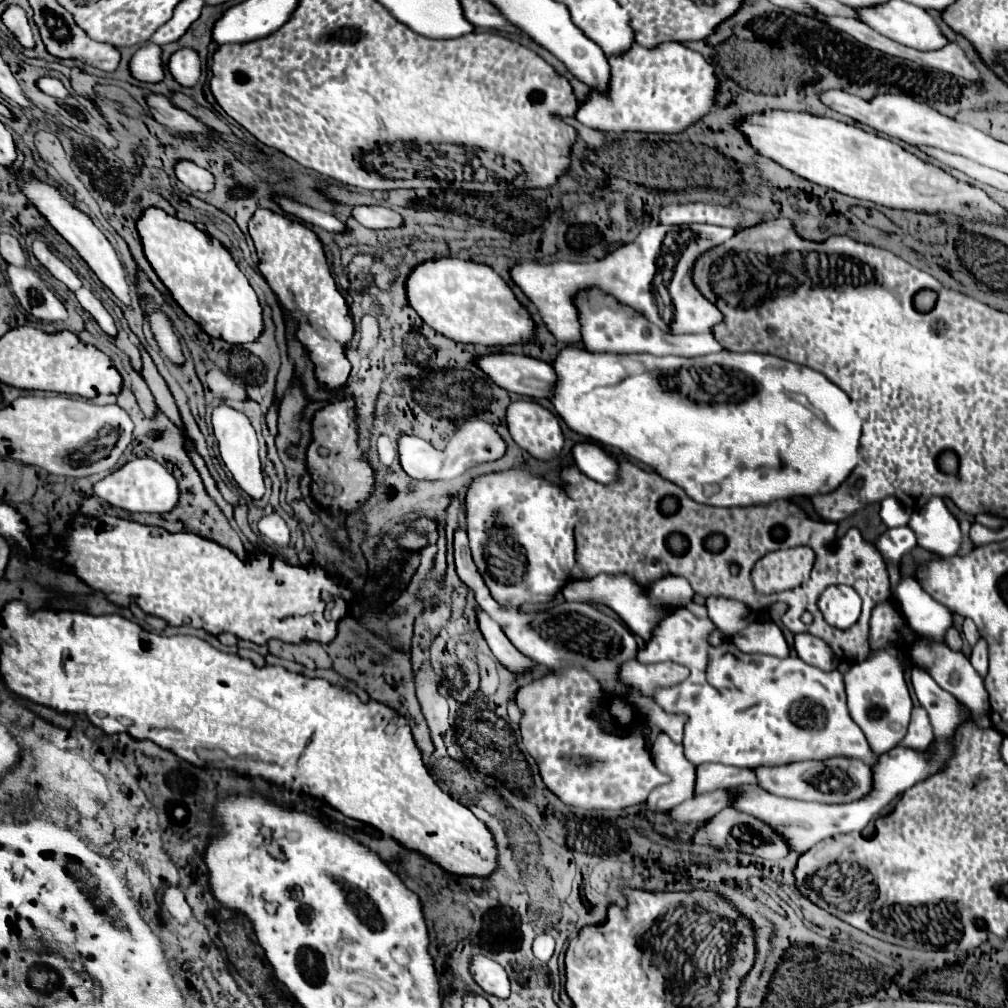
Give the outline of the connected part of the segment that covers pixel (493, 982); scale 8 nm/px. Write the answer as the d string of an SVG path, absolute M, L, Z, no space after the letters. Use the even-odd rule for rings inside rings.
M475 956L471 964L471 972L475 982L489 994L495 994L499 998L509 996L509 978L507 972L501 964L485 958L485 956Z

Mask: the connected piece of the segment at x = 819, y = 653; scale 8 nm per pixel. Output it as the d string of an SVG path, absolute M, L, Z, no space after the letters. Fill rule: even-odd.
M797 634L795 650L803 662L807 662L815 668L821 668L821 670L833 670L837 664L831 648L823 640L819 640L811 634Z

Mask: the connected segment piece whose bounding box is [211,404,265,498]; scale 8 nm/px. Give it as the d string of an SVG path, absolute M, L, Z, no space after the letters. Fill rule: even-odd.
M219 404L211 414L211 422L213 422L213 432L215 432L215 438L219 444L221 458L225 462L225 466L229 468L229 472L233 474L235 482L251 498L261 498L265 492L265 484L263 484L263 470L261 470L261 460L259 460L259 442L257 442L257 434L255 434L255 428L251 426L249 418L243 412L235 410L227 404Z

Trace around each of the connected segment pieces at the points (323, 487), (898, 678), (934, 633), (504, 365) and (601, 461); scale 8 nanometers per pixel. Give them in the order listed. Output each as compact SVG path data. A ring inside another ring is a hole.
M341 400L319 410L313 420L313 438L315 438L315 444L313 448L309 448L309 456L307 456L307 462L309 462L307 466L313 476L313 484L311 484L313 498L321 506L329 506L333 514L351 512L369 496L375 484L373 470L363 460L363 450L357 446L353 402ZM323 440L327 444L325 448L323 448Z
M887 646L885 650L873 652L871 658L853 664L847 672L843 672L849 714L855 720L855 724L859 724L861 730L867 734L867 740L871 742L871 748L877 754L895 748L903 734L907 734L907 722L911 718L913 708L897 652L897 646Z
M905 578L897 586L897 598L907 624L923 636L943 640L947 628L953 624L951 612L935 602L913 578Z
M487 354L477 360L479 368L501 388L529 396L551 398L557 386L557 372L549 362L521 354Z
M577 442L573 446L573 458L575 458L575 464L579 466L579 470L583 470L583 474L587 474L589 478L593 478L595 482L601 482L601 484L615 482L619 466L597 444Z

